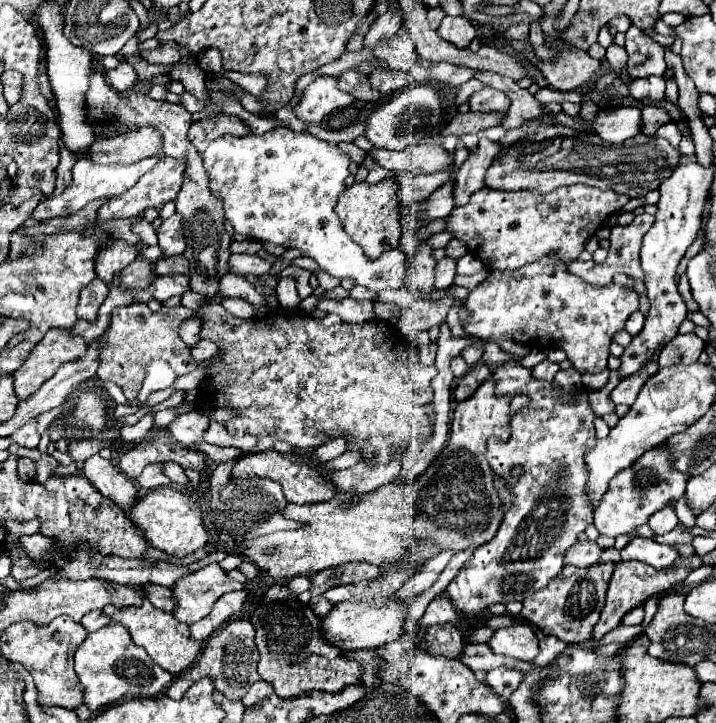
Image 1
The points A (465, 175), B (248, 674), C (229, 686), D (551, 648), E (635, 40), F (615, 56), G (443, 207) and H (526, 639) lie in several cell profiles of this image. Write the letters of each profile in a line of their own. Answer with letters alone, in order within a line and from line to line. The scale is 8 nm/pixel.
A
B C
D
E
F
G
H

